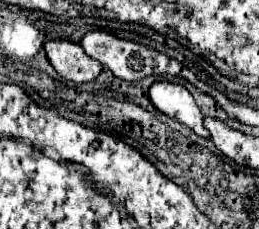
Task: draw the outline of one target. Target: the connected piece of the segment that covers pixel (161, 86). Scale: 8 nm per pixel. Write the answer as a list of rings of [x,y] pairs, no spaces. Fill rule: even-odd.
[[[156,81],[148,91],[150,103],[164,115],[180,121],[190,127],[196,135],[208,139],[208,131],[202,125],[202,113],[194,103],[194,97],[182,85],[174,85],[168,81]]]

